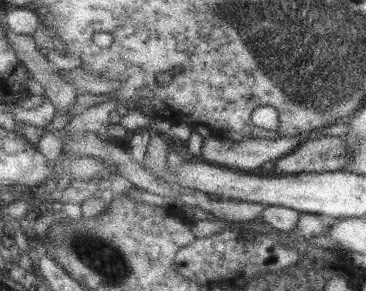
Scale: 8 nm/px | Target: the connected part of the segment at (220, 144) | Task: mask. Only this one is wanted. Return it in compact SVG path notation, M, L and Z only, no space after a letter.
M305 135L280 136L270 139L245 138L239 141L216 136L203 136L199 160L226 169L252 171L264 162L274 162L295 149Z

